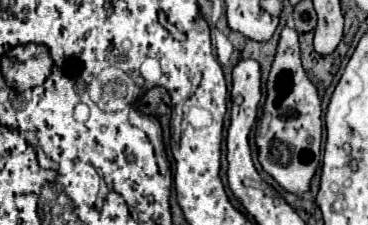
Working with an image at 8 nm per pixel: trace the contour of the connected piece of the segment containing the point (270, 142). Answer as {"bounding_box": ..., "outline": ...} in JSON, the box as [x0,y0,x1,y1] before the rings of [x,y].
{"bounding_box":[256,28,322,192],"outline":[[[284,28],[278,52],[266,82],[266,104],[256,128],[258,160],[262,168],[288,192],[308,192],[322,164],[322,102],[316,86],[300,62],[300,40],[296,30]]]}

